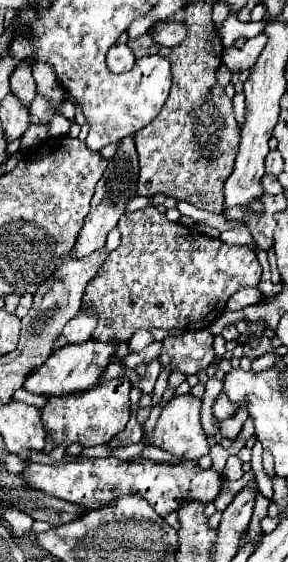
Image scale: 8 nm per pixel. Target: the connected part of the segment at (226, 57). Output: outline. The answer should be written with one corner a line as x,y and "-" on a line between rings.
261,33
253,39
247,39
247,43
241,49
229,47
223,53
223,63
231,69
231,71
243,71
243,69
251,69
259,57
259,53
263,51
263,45
267,43
267,35

